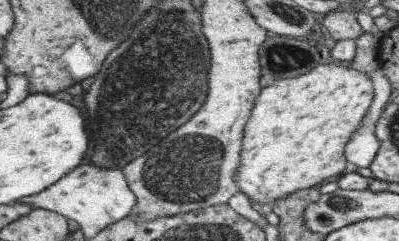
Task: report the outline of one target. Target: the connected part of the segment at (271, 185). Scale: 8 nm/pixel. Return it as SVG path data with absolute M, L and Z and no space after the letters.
M326 63L302 76L280 80L262 89L256 108L245 129L245 147L237 181L240 191L252 204L273 205L282 196L320 185L320 182L341 176L352 168L346 157L348 142L363 128L362 122L376 99L374 82L360 70L349 68L348 63Z

